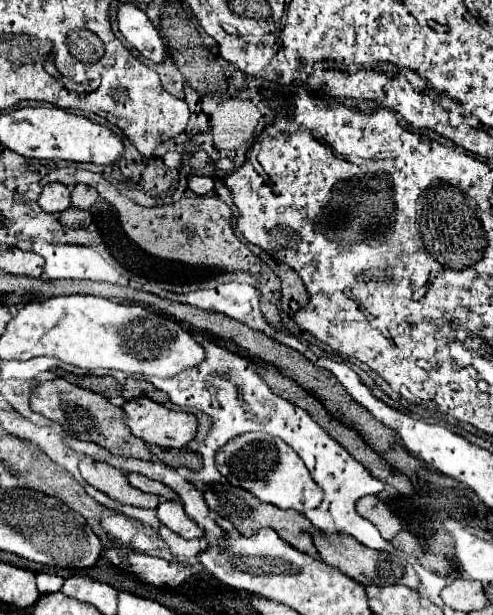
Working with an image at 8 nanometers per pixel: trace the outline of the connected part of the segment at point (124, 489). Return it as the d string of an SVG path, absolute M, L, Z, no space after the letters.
M83 456L79 462L79 470L81 470L81 476L85 478L85 482L95 486L97 490L103 490L107 496L115 498L121 504L139 506L139 508L157 508L161 502L159 496L145 494L145 492L133 488L121 470L117 470L105 462L95 462L93 458Z

